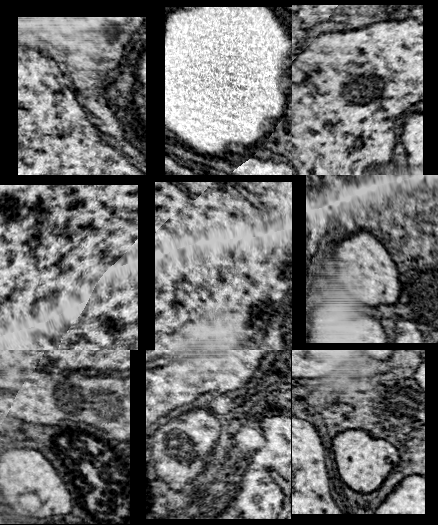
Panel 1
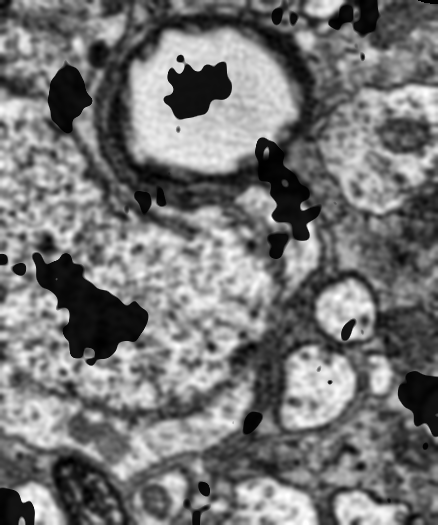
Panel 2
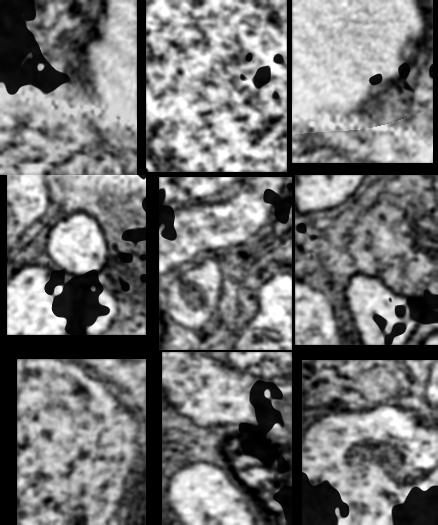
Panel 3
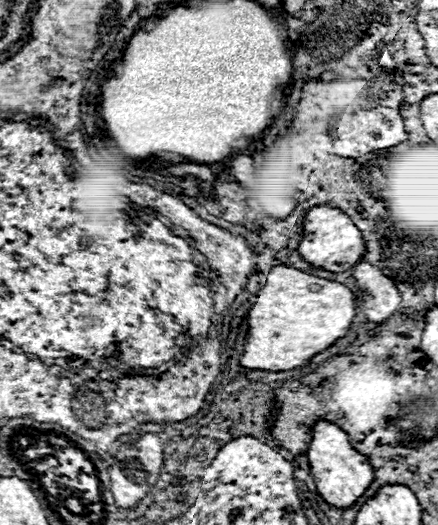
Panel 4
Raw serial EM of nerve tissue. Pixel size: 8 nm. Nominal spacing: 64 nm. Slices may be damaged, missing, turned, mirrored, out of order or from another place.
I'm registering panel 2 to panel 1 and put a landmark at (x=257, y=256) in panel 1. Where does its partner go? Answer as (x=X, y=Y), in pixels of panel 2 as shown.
(x=238, y=302)

